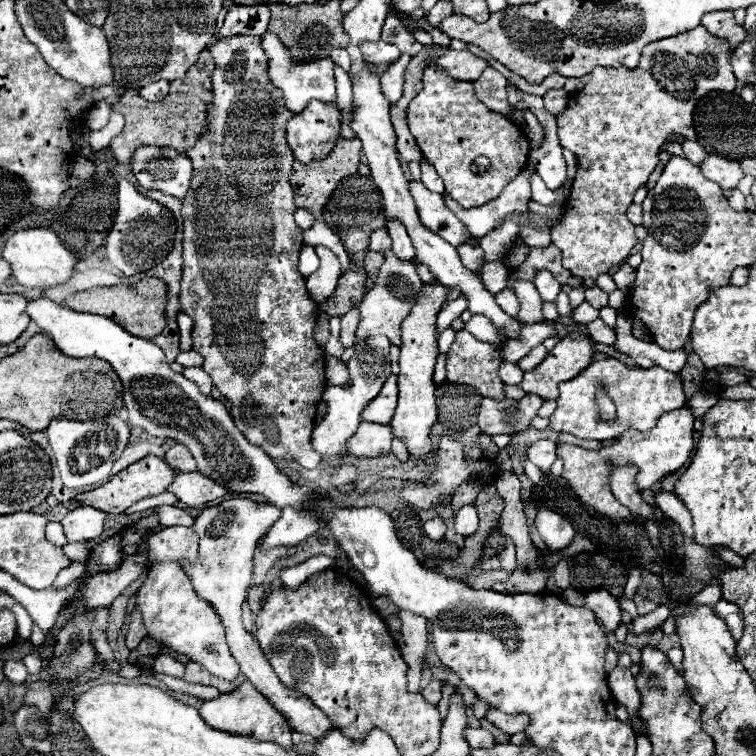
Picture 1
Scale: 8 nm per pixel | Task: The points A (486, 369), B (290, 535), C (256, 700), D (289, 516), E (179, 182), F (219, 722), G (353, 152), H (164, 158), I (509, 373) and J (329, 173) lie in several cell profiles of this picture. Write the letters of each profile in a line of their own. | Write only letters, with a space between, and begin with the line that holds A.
A
B D
C F
E H
G J
I

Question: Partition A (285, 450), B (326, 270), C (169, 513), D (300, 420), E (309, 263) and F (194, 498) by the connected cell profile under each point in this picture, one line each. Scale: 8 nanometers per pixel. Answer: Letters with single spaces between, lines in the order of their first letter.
A D
B
C
E
F

